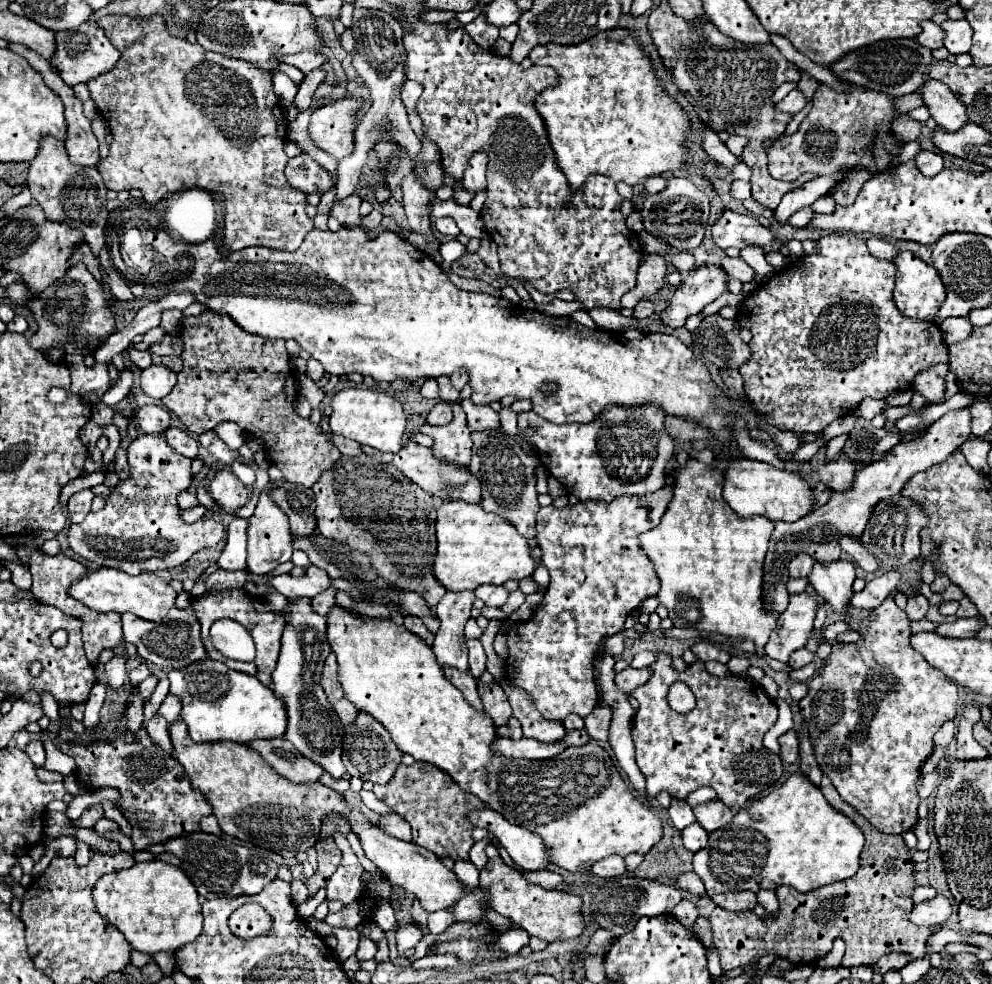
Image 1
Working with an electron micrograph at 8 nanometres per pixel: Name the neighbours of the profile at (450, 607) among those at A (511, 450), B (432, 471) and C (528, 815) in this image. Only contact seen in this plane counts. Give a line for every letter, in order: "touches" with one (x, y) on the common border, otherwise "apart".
A: apart
B: apart
C: touches (436, 658)

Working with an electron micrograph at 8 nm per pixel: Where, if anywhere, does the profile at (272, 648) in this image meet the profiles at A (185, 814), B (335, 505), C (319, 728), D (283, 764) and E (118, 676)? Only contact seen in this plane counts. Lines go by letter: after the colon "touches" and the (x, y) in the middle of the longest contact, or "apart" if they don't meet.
A: apart
B: apart
C: touches (280, 651)
D: apart
E: apart

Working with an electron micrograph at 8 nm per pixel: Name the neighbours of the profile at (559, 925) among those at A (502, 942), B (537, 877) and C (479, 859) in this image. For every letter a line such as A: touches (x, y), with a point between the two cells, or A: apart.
A: touches (522, 929)
B: touches (535, 883)
C: touches (487, 856)

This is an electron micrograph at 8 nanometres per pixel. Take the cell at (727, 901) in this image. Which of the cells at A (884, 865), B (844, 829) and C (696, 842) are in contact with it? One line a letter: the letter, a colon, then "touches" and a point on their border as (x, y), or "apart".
A: touches (733, 910)
B: touches (735, 891)
C: apart

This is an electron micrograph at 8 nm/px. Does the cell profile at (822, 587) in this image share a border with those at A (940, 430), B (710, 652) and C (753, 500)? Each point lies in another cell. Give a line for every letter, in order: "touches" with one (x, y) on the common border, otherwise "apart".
A: touches (828, 563)
B: apart
C: apart

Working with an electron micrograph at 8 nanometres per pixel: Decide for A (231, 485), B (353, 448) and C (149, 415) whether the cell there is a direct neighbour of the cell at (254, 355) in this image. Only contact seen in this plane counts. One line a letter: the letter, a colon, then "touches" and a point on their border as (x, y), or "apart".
A: apart
B: touches (334, 444)
C: touches (168, 411)

